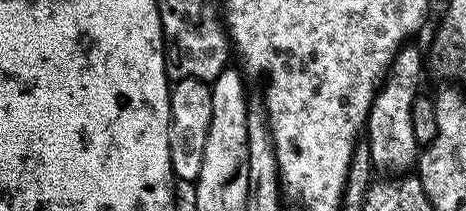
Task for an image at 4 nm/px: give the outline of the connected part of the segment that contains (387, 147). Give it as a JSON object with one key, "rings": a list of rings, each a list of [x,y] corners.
{"rings":[[[412,45],[400,47],[393,57],[387,76],[367,114],[365,139],[371,149],[371,160],[379,173],[407,173],[416,166],[421,145],[413,137],[413,101],[421,93],[423,55]]]}

